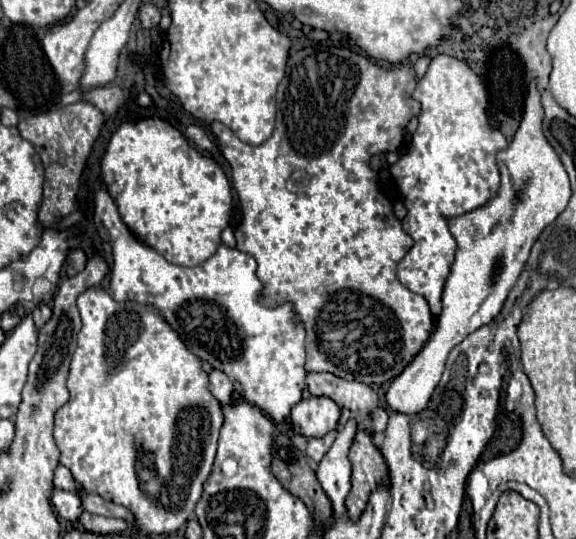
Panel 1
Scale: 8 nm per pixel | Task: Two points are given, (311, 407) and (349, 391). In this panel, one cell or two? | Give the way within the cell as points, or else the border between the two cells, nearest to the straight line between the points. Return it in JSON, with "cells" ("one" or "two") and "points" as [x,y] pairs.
{"cells":"two","points":[[312,396],[327,396],[328,398],[332,398],[332,400],[334,400],[334,402],[336,402],[338,406],[341,406],[341,409]]}

